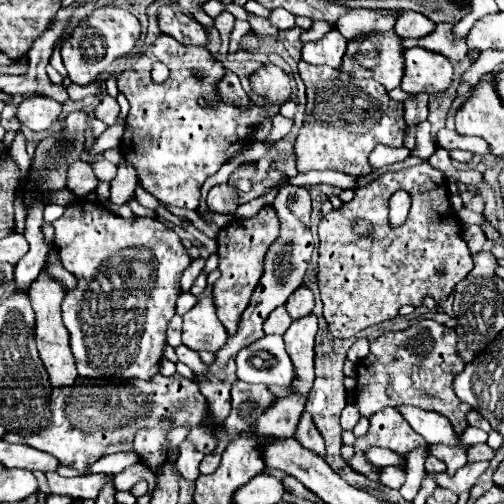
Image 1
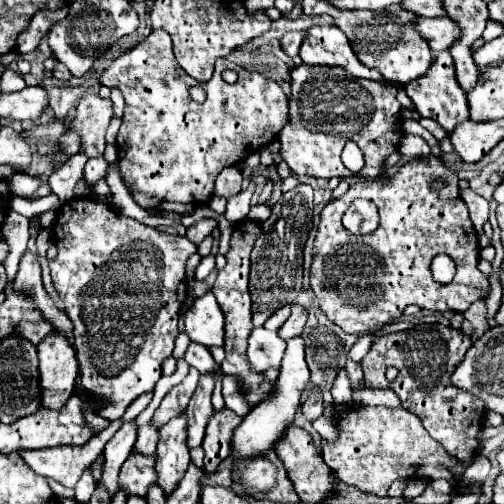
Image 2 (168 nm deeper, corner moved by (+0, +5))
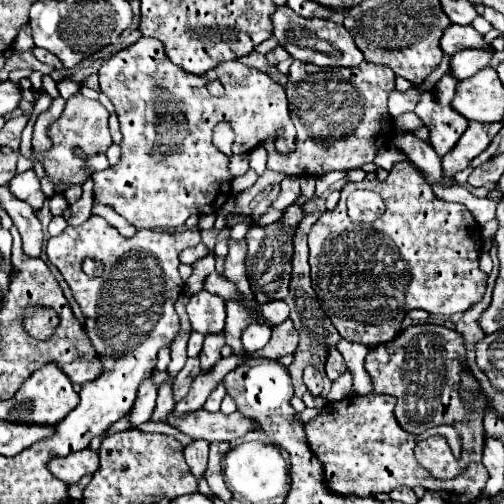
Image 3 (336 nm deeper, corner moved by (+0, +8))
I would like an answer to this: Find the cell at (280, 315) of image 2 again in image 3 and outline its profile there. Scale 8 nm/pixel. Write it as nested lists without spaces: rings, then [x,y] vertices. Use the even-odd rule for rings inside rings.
[[[272,300],[270,304],[260,306],[260,312],[262,312],[262,316],[264,316],[268,322],[272,322],[272,324],[276,326],[276,324],[282,324],[282,322],[288,318],[290,308],[288,308],[288,304],[282,302],[282,300]]]

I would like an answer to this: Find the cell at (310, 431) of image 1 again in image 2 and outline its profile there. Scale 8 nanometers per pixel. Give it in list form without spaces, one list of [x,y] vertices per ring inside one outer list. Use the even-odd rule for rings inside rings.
[[[312,385],[310,389],[312,389],[310,397],[302,403],[302,415],[304,415],[306,421],[312,423],[312,421],[322,417],[322,393],[320,393],[320,389],[316,385]]]

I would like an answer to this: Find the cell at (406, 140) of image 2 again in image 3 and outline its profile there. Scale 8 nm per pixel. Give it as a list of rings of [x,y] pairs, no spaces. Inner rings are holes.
[[[470,122],[468,130],[462,134],[458,144],[454,146],[452,152],[448,152],[442,158],[442,176],[444,178],[454,178],[454,174],[462,172],[464,168],[470,166],[470,162],[488,148],[490,140],[498,134],[502,128],[502,122],[492,122],[492,124],[482,124],[482,122]]]

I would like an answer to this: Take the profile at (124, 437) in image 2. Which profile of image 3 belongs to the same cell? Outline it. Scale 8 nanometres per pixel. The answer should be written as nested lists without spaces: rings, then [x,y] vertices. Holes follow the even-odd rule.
[[[146,378],[142,384],[140,384],[140,390],[138,390],[138,398],[132,406],[132,428],[140,426],[142,422],[150,420],[152,416],[152,410],[154,410],[154,404],[156,404],[156,386],[152,384],[152,378]]]

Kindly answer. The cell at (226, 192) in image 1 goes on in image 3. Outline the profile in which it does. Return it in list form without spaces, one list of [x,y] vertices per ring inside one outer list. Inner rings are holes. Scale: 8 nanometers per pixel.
[[[248,154],[232,156],[232,162],[230,162],[230,172],[232,172],[232,176],[240,176],[240,174],[244,174],[248,168],[250,168]]]

